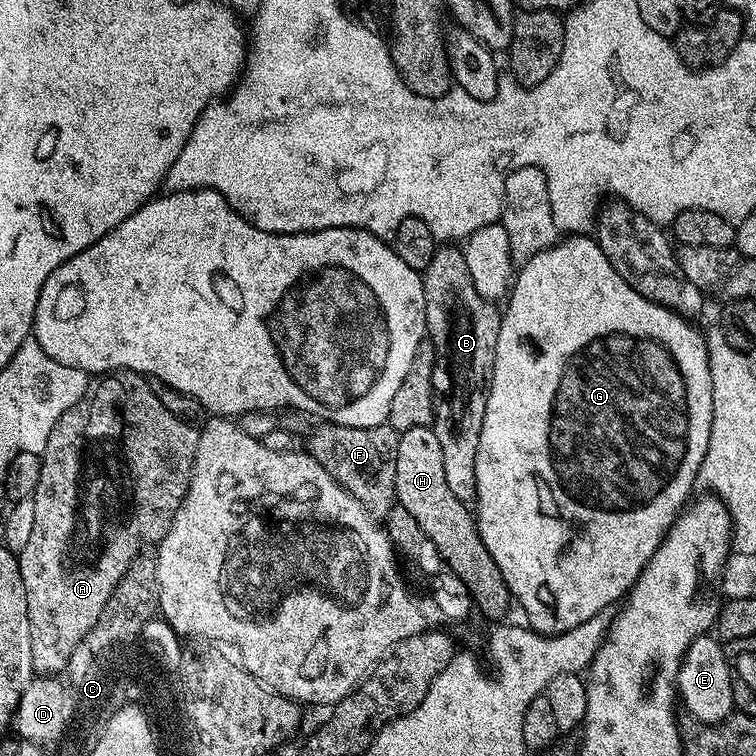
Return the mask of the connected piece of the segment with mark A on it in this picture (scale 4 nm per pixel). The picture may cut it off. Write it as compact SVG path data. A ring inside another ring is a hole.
M122 371L109 372L101 375L97 380L100 381L97 384L95 381L90 390L84 393L84 397L74 406L70 406L70 410L66 410L66 414L62 414L62 418L58 418L58 422L54 422L54 430L50 430L50 438L40 457L42 478L38 482L35 492L31 495L31 500L34 502L34 530L31 531L30 539L27 540L25 548L18 553L22 582L26 586L26 606L30 618L32 671L41 676L55 677L65 671L74 648L82 642L87 632L98 622L106 602L110 600L115 588L130 570L131 563L147 549L144 548L147 544L149 546L159 544L160 539L168 533L174 522L174 514L178 510L178 506L183 504L186 498L194 470L196 443L200 437L197 425L187 424L182 417L175 416L160 401L159 394L151 388L153 385L150 383L149 377L141 376L139 372Z

